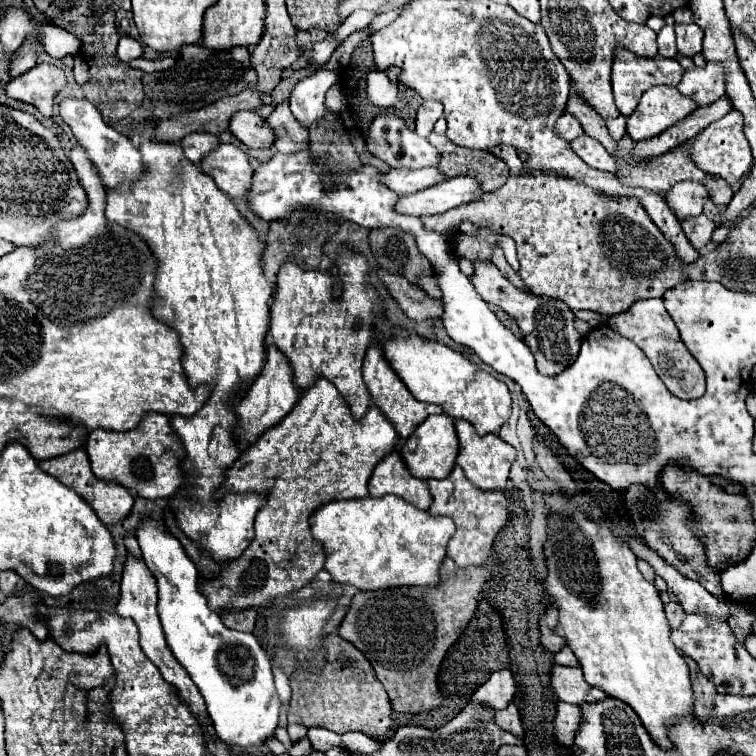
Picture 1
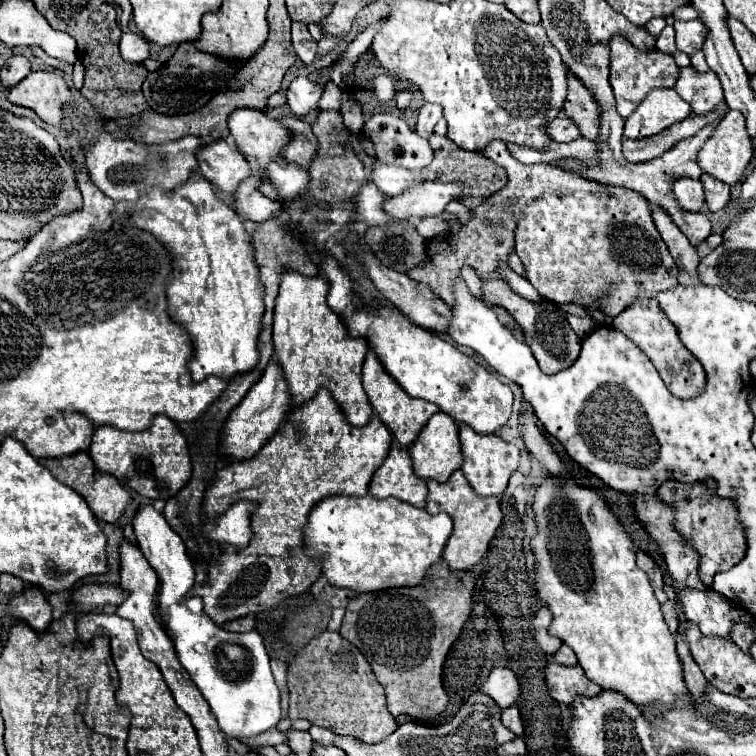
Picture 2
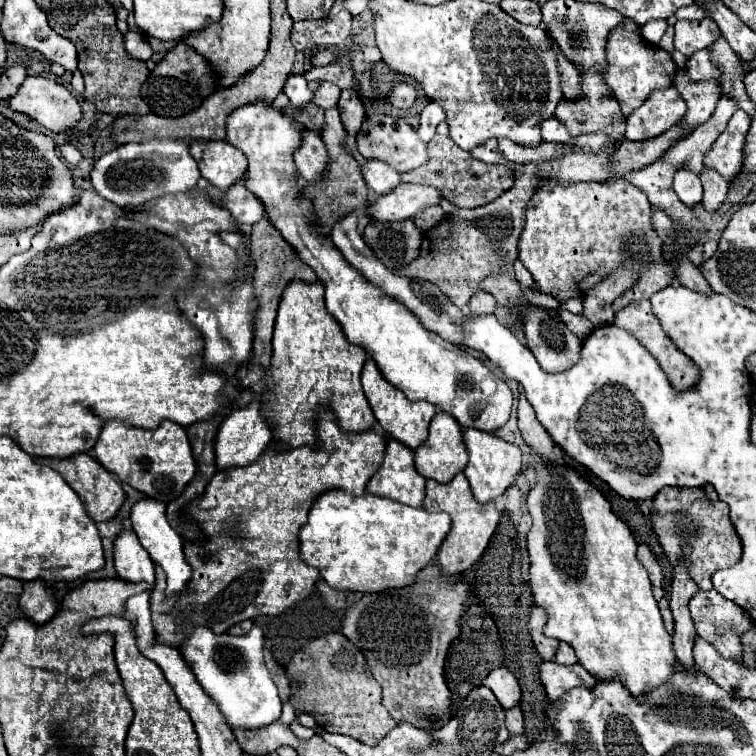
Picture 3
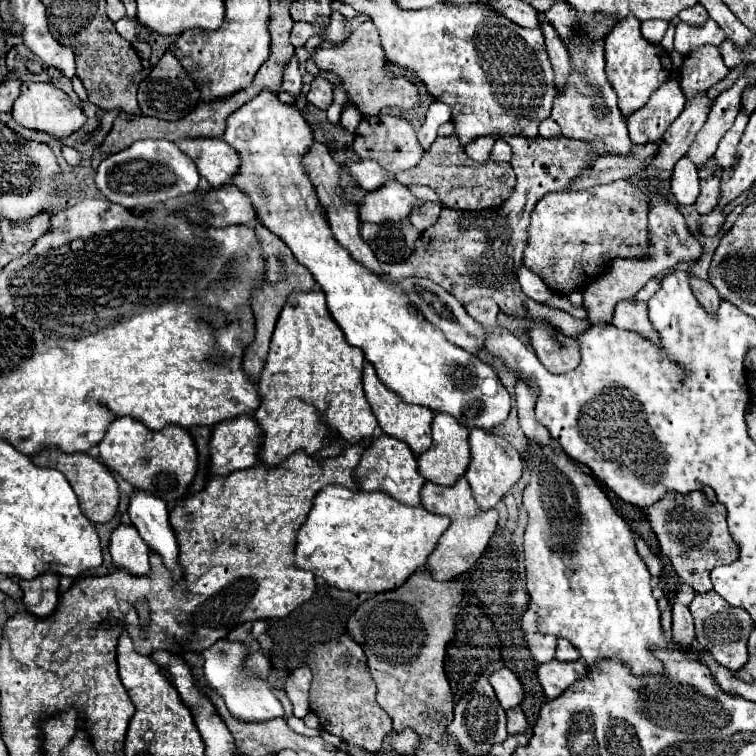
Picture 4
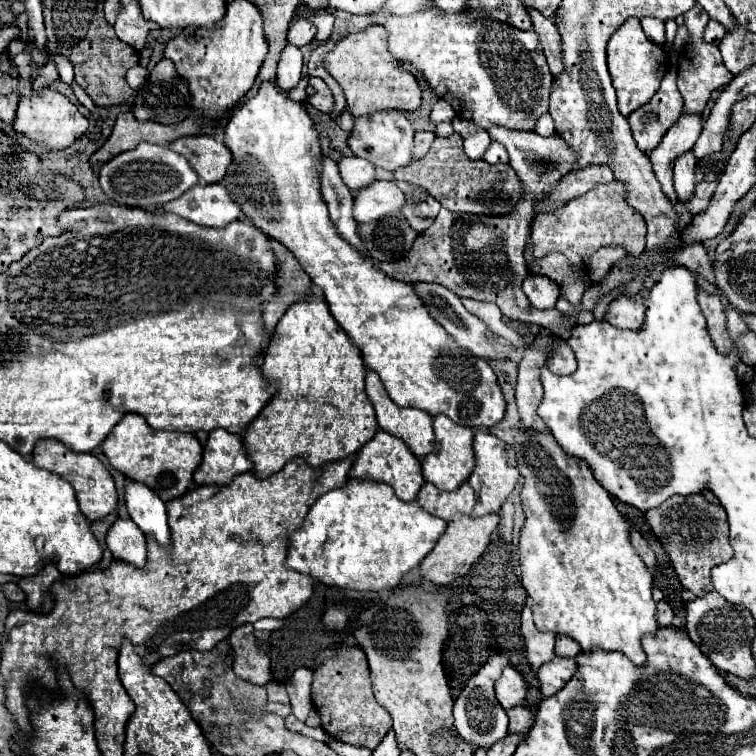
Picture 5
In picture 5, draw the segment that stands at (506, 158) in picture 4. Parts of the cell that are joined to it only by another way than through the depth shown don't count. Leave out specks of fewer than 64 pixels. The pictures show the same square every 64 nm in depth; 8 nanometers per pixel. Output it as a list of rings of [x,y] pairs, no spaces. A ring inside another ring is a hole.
[[[492,142],[488,152],[484,154],[484,160],[490,164],[502,164],[502,162],[508,162],[508,152],[500,142]]]

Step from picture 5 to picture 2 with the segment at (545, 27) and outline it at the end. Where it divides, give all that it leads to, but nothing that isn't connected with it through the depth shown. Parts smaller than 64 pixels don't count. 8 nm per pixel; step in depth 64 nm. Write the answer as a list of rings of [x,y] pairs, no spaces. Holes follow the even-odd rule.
[[[570,72],[564,114],[578,124],[582,136],[588,136],[590,140],[600,140],[600,110],[596,108],[592,96],[588,96],[586,88]]]

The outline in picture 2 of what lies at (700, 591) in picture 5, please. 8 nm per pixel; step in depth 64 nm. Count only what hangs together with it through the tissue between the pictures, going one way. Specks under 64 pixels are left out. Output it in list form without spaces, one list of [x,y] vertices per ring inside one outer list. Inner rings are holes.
[[[666,480],[658,488],[656,496],[660,496],[660,500],[668,504],[674,504],[676,528],[700,552],[700,576],[704,578],[704,584],[708,588],[712,586],[712,578],[716,572],[736,566],[746,556],[748,540],[744,526],[738,520],[738,506],[734,500],[712,494],[704,482],[684,484],[678,480]]]

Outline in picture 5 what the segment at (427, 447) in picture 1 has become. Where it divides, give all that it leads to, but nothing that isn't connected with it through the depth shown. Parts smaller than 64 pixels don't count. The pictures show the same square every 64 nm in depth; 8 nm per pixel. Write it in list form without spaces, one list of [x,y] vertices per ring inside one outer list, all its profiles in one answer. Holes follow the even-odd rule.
[[[438,414],[434,418],[434,436],[436,436],[436,446],[434,452],[422,458],[422,474],[426,482],[432,482],[440,490],[456,490],[464,480],[468,480],[474,468],[474,450],[472,450],[474,430],[448,420],[448,416],[444,414]]]

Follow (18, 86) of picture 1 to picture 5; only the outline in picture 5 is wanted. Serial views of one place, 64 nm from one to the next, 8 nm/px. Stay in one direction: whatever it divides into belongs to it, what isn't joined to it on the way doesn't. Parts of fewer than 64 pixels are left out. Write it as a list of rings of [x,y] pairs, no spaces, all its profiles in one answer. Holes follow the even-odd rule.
[[[42,88],[40,92],[32,90],[30,96],[20,96],[16,118],[14,118],[14,130],[26,134],[36,142],[44,142],[48,150],[64,150],[72,146],[74,140],[86,132],[86,128],[88,128],[86,116],[82,116],[78,108],[64,94],[56,90]]]

